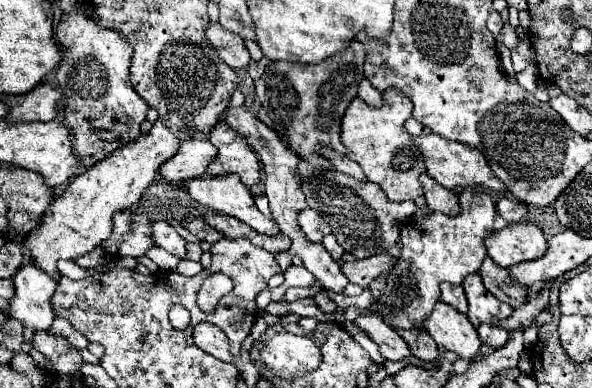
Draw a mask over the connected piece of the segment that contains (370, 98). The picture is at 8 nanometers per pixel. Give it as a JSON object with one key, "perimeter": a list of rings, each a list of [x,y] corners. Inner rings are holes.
{"perimeter":[[[363,79],[359,83],[359,93],[357,93],[367,105],[371,107],[381,107],[383,105],[383,99],[381,99],[381,91],[377,91],[367,79]]]}

